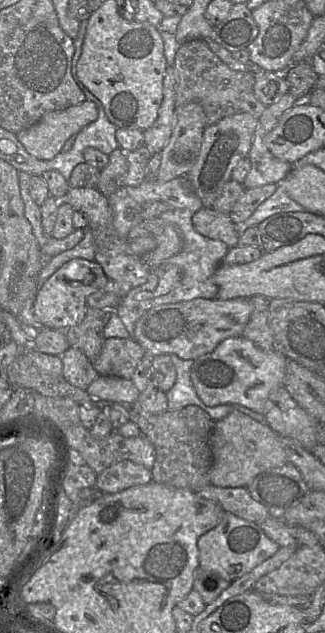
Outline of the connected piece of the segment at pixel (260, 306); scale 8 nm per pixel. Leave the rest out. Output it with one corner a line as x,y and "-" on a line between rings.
253,296
249,299
253,304
253,311
240,336
251,340
262,350
274,350
274,338
268,324
270,299
264,296

